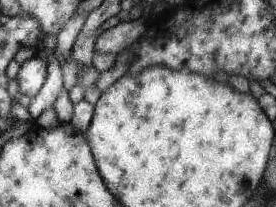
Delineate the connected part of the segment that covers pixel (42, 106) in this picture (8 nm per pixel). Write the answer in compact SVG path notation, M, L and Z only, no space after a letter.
M48 53L46 58L49 66L49 75L45 78L45 85L41 86L37 96L33 98L30 107L27 108L33 121L36 121L45 110L54 107L54 101L58 99L58 95L63 89L62 71L55 53Z

